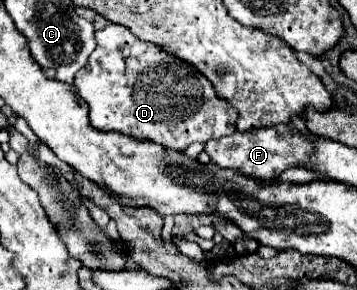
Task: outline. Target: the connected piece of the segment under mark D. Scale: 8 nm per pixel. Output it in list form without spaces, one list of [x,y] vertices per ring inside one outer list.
[[[114,23],[102,31],[96,31],[96,43],[98,45],[88,57],[88,63],[78,71],[74,81],[78,97],[86,101],[90,109],[90,123],[94,129],[118,131],[134,139],[148,139],[162,145],[164,149],[174,151],[184,151],[192,143],[206,143],[236,131],[238,111],[230,105],[230,101],[226,103],[226,99],[216,95],[212,83],[194,65],[154,43],[140,41],[130,33],[130,29]]]

